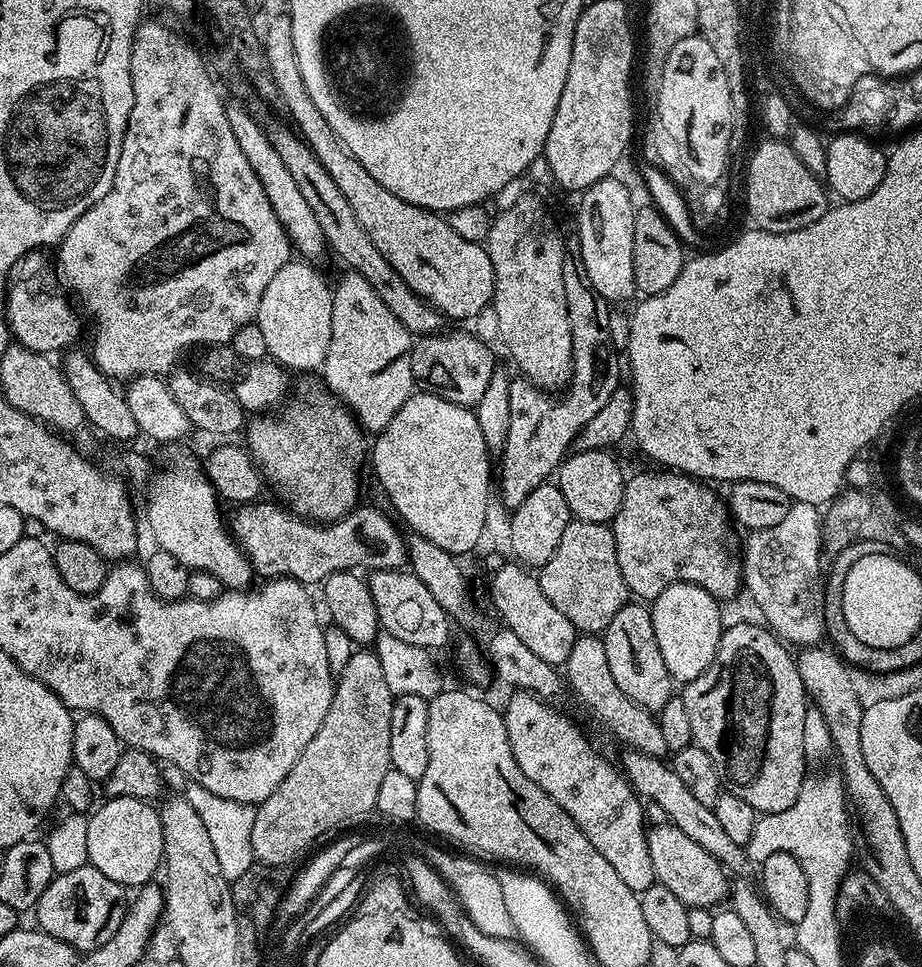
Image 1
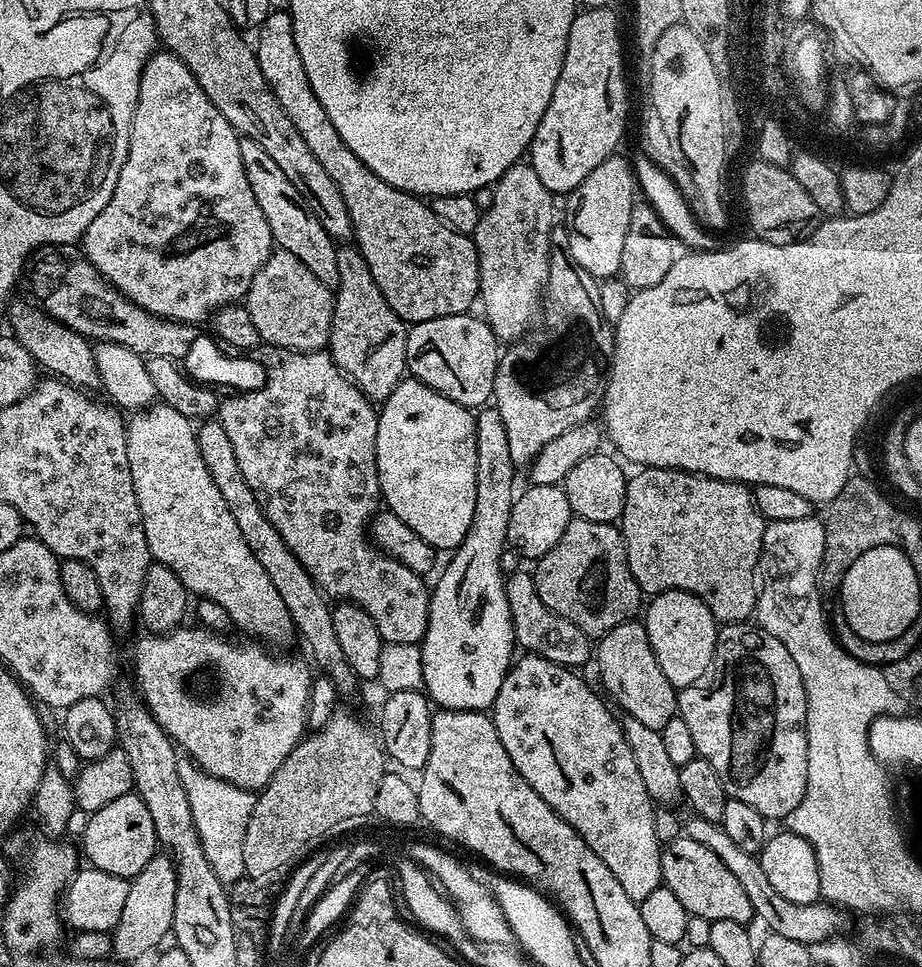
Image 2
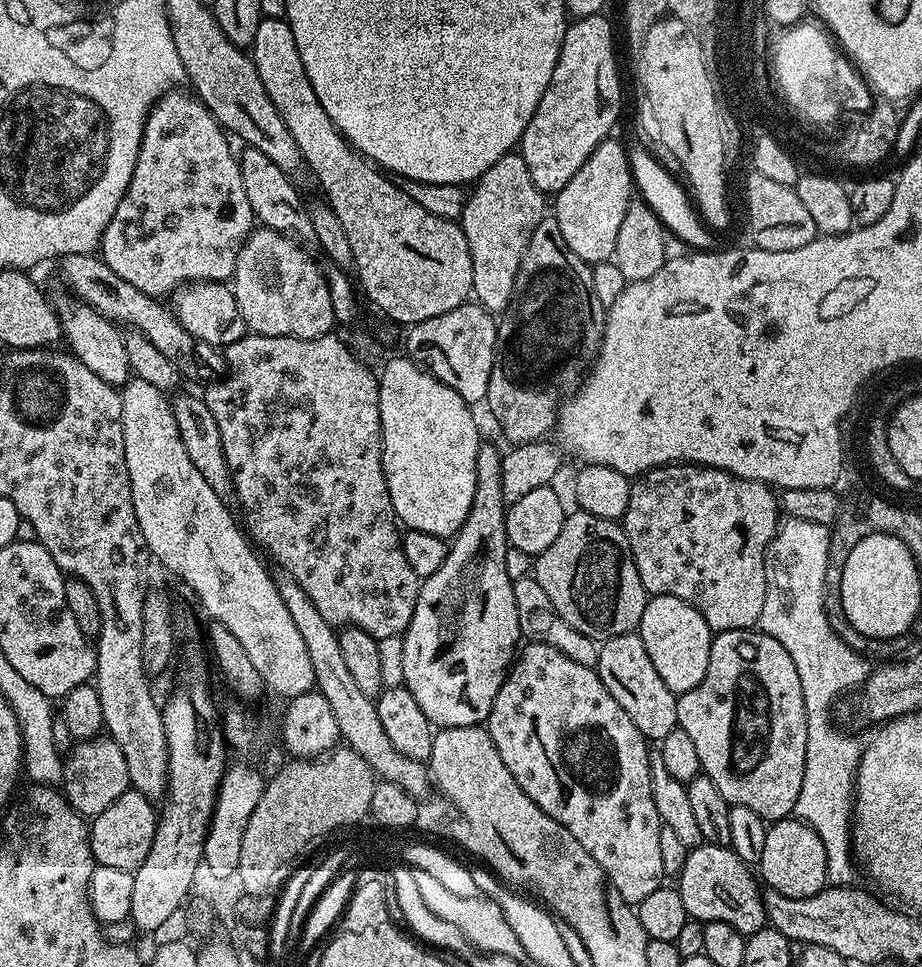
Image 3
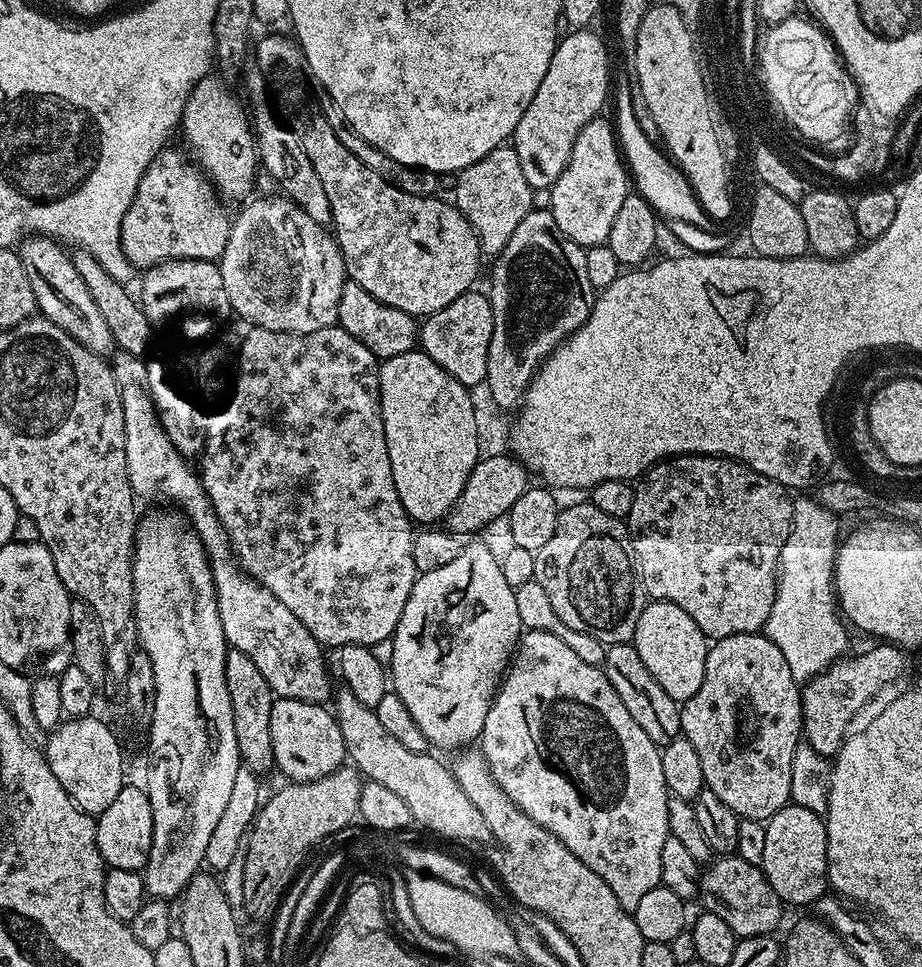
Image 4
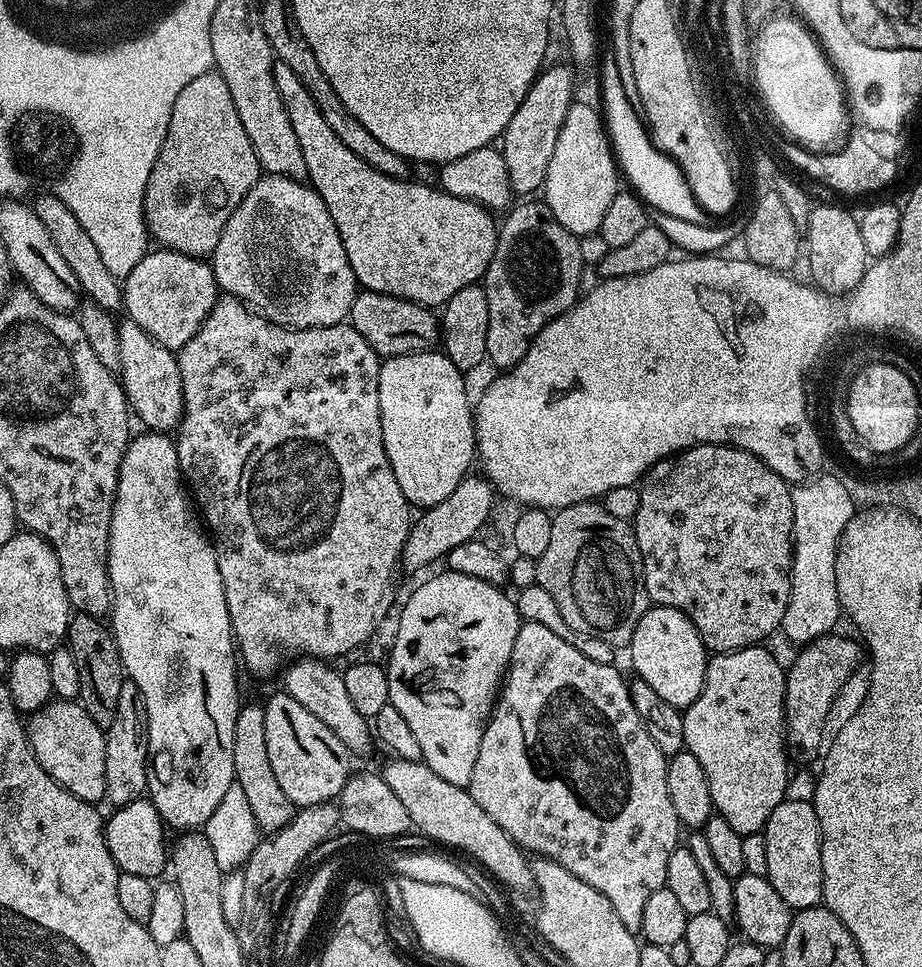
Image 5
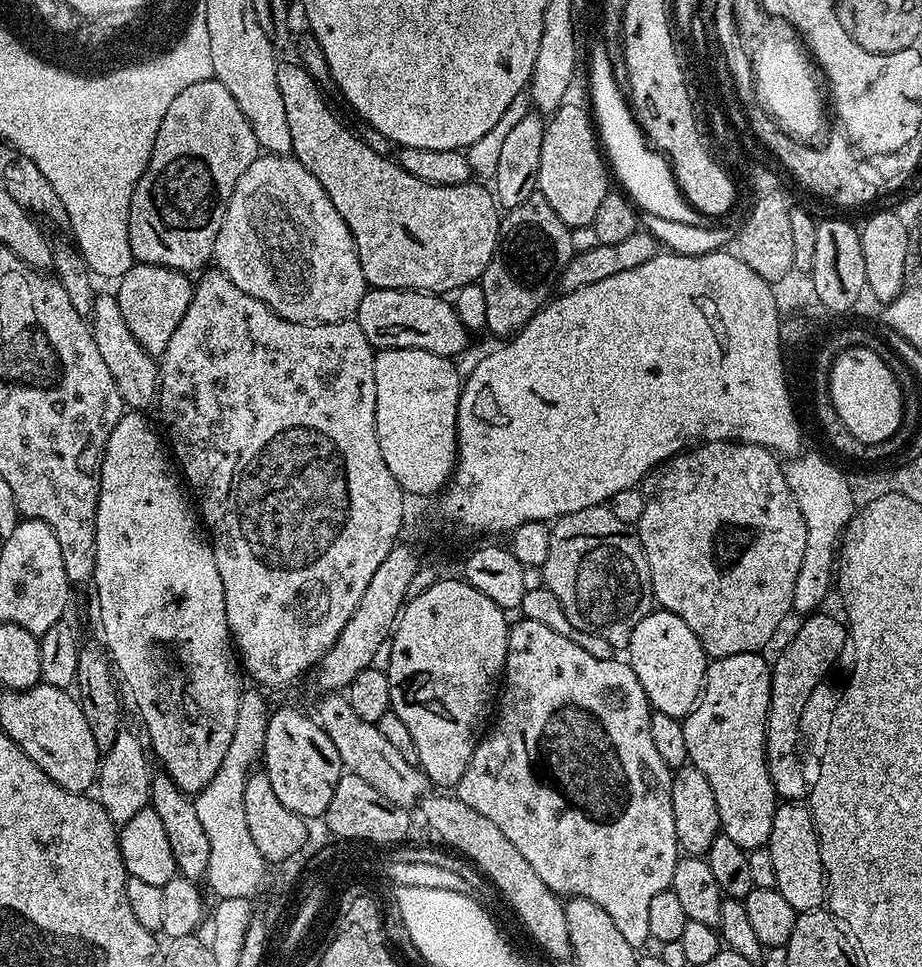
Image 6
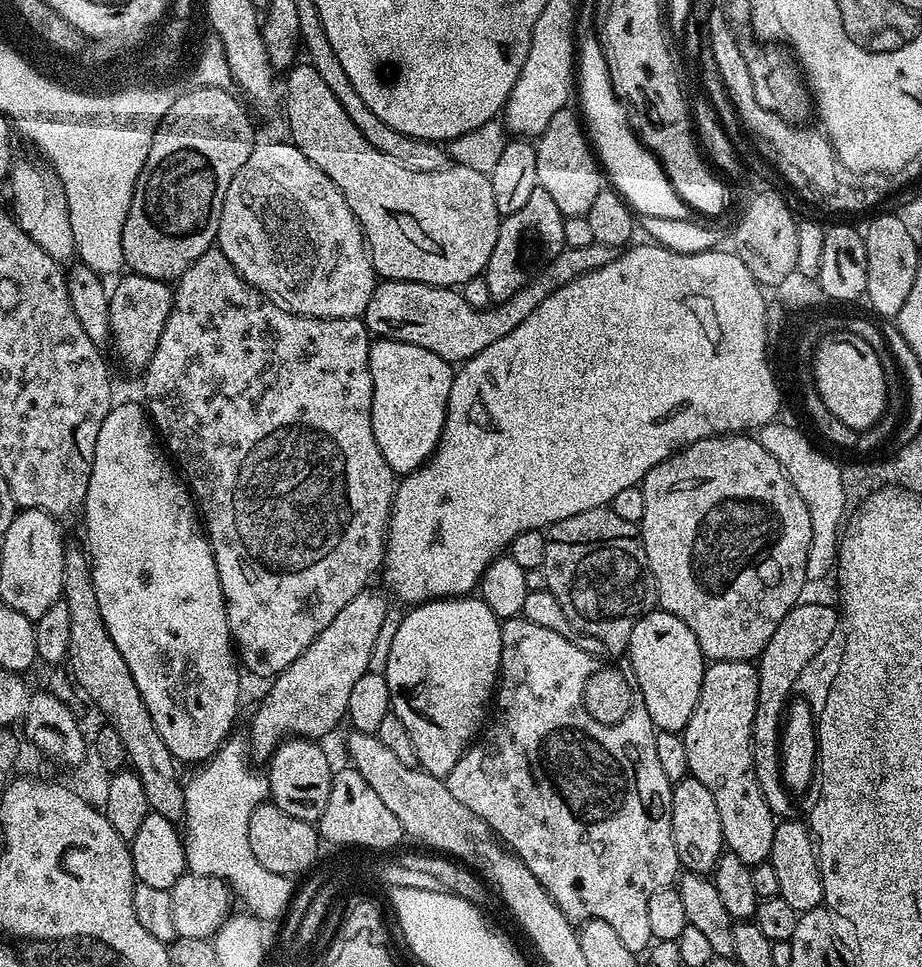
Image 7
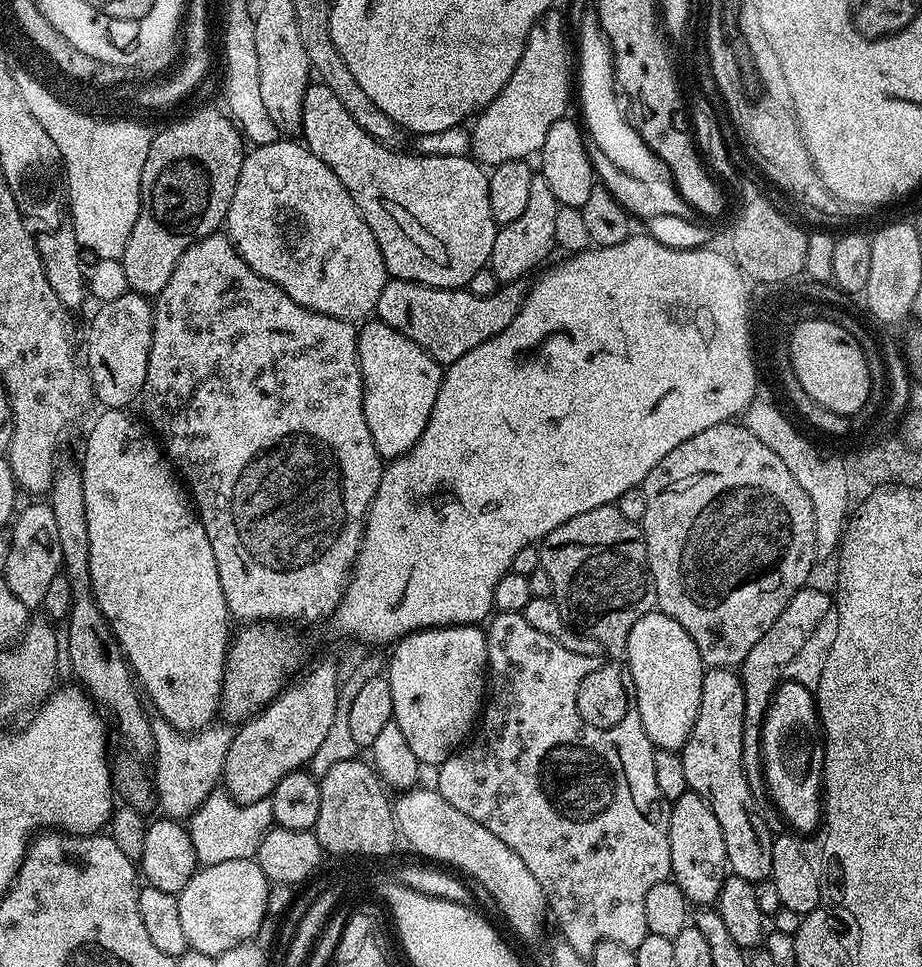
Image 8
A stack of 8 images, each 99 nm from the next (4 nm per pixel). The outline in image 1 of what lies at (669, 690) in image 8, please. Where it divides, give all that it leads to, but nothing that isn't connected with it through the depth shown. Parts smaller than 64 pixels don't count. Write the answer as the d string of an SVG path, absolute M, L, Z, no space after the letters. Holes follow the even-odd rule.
M671 584L670 586L666 586L666 590L662 590L662 594L658 594L656 600L651 601L650 611L652 621L654 622L654 638L658 642L658 650L662 650L662 662L666 662L666 670L677 685L683 686L690 683L694 678L698 678L698 674L702 674L708 669L710 662L714 662L716 651L718 650L718 642L720 641L720 633L726 627L725 621L720 621L720 608L722 608L721 601L716 600L709 592L702 590L702 586L698 586L697 584Z

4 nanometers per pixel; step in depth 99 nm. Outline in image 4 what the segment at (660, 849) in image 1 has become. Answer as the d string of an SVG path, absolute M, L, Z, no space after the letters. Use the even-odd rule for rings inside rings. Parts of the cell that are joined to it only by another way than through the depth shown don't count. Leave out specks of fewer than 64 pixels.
M735 854L713 859L703 869L698 900L704 903L703 911L718 914L718 918L722 918L722 922L734 930L737 938L775 933L786 911L778 894L774 894L774 886L770 886L765 878L764 869Z

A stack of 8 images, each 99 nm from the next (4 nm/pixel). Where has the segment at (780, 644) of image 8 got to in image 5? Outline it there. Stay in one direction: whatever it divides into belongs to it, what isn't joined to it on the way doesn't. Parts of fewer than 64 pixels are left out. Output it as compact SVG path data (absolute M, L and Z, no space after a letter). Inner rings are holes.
M829 634L819 636L803 645L796 656L796 661L786 668L784 681L784 730L786 733L786 748L800 764L821 755L824 740L824 727L828 724L828 715L832 712L832 703L836 695L844 688L844 683L856 672L856 667L862 660L862 648L855 639L848 636Z

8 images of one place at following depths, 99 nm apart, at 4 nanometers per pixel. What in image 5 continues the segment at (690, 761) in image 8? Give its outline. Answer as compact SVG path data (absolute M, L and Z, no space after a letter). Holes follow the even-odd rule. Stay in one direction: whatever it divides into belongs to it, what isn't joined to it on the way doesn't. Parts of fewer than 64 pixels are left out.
M753 646L751 648L739 648L738 650L734 650L733 652L722 652L716 655L713 655L711 659L709 659L708 665L706 666L706 674L704 675L704 685L702 686L702 690L698 694L698 698L695 702L689 706L689 708L683 709L682 715L684 718L684 747L687 752L690 754L694 754L694 758L698 758L698 763L702 766L702 774L706 774L706 786L710 786L710 798L712 799L712 807L714 809L715 815L721 816L722 818L726 818L726 822L730 822L730 826L734 826L734 830L738 830L738 834L742 837L749 836L750 834L754 834L755 832L763 832L764 827L766 826L766 822L770 818L770 814L774 814L774 806L778 806L781 804L784 799L789 795L788 792L788 760L790 764L790 756L786 751L786 733L784 730L784 695L786 694L786 682L784 681L786 675L785 665L782 663L779 664L778 661L775 660L774 657L771 656L770 653L764 649L764 646Z

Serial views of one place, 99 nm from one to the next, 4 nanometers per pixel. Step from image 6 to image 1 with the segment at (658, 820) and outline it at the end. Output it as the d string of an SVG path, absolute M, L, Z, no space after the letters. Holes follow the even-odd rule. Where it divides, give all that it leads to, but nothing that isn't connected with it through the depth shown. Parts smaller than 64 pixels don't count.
M516 690L511 695L508 705L503 705L502 715L506 722L508 741L514 750L518 766L522 766L522 774L526 774L530 782L542 786L542 790L546 790L546 794L550 794L550 798L554 798L554 802L558 802L558 806L562 806L562 810L566 810L566 814L574 818L578 830L582 830L582 834L590 838L590 846L594 846L594 850L598 850L598 854L602 854L602 858L610 862L610 867L617 872L618 878L622 878L622 882L626 882L626 886L630 886L630 890L638 894L645 892L651 884L656 883L656 875L654 862L650 862L648 828L641 797L636 795L623 771L617 765L615 768L588 741L587 734L566 713L551 708L548 705L551 703L527 690Z

